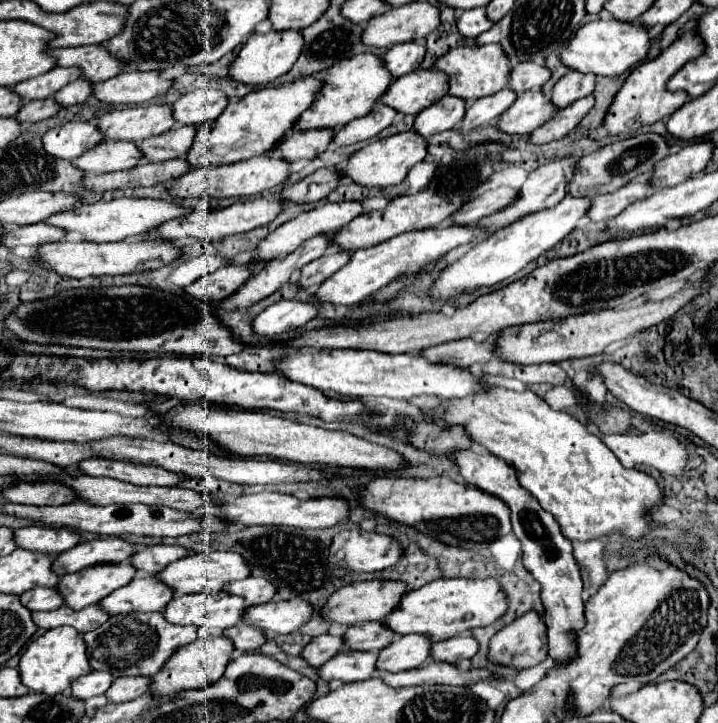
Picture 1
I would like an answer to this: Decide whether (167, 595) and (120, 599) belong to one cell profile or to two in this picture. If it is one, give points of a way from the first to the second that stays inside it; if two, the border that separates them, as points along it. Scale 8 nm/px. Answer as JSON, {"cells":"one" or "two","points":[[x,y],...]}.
{"cells":"one","points":[[155,601],[121,597]]}

